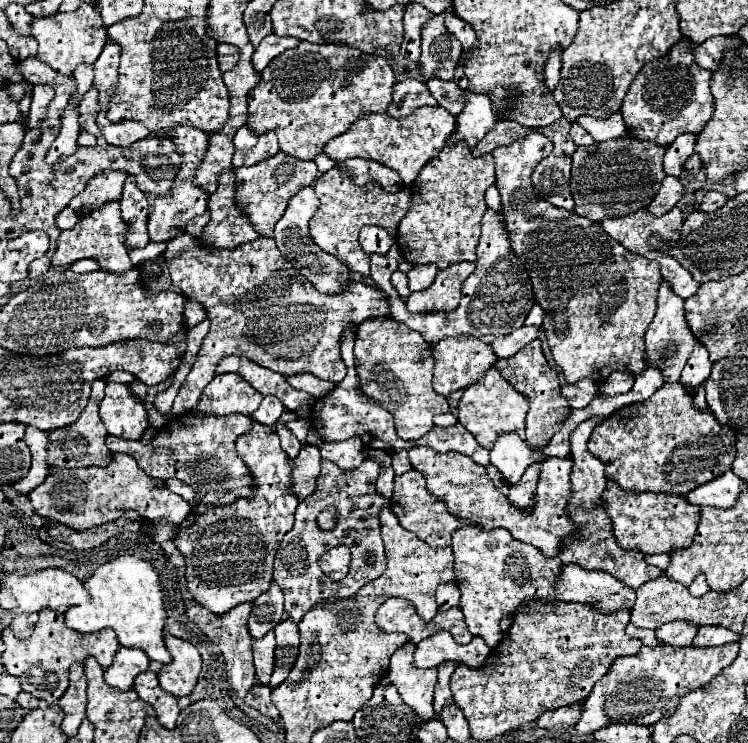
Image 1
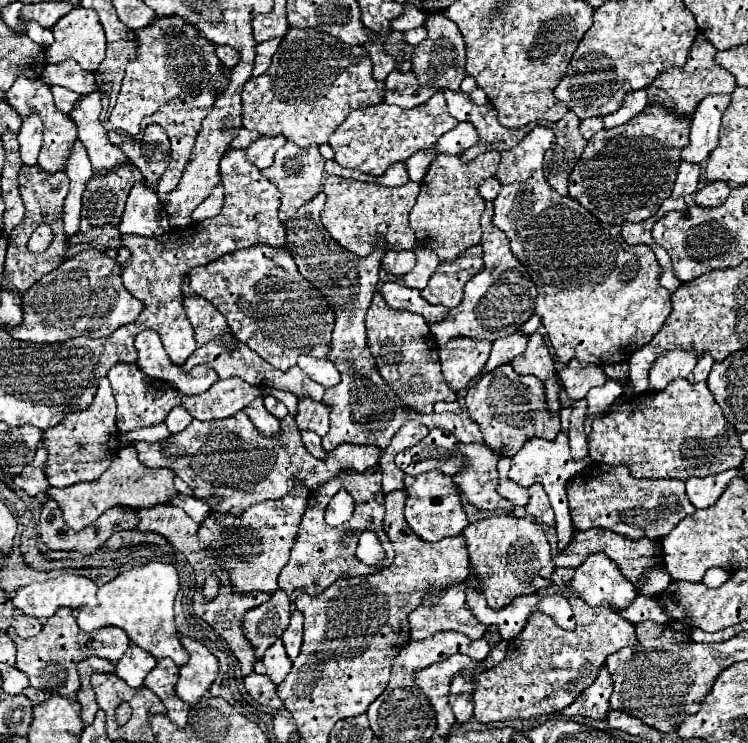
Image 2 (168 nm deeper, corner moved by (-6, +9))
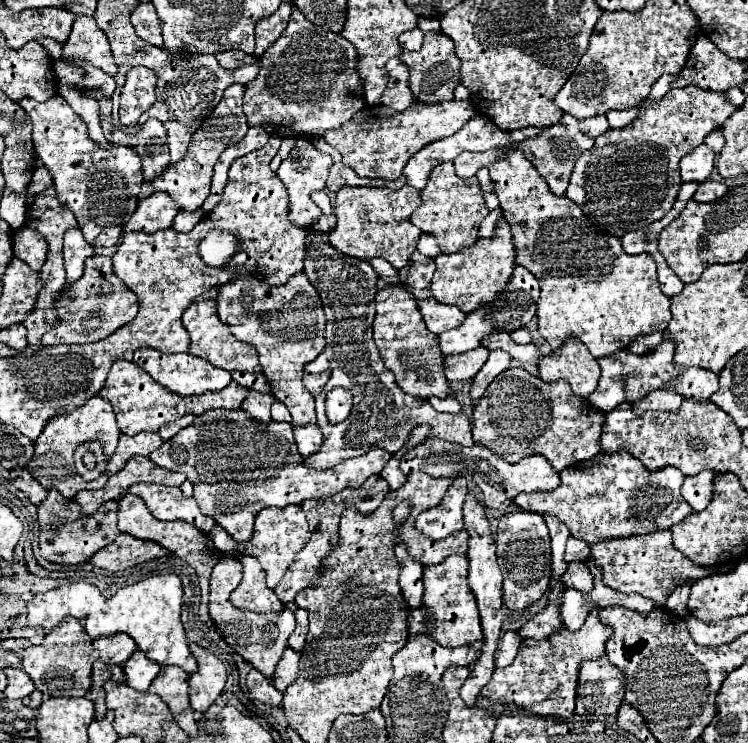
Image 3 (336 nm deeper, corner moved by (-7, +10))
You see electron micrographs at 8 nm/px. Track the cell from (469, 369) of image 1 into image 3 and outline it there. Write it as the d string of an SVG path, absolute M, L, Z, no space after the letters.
M477 347L463 355L447 355L445 357L445 377L447 381L463 381L473 379L477 371L485 365L489 357L489 349Z

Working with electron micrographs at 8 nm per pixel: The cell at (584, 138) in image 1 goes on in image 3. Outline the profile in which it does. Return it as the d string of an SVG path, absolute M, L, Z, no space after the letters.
M603 115L603 117L593 117L593 119L583 119L583 121L579 121L579 129L581 129L587 137L595 139L595 137L603 135L603 133L609 129L609 121L607 121L605 115Z

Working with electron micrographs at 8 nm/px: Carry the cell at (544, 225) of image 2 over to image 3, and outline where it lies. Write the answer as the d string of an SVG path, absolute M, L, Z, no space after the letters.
M521 149L507 151L503 159L489 167L489 171L493 191L501 203L501 211L511 225L513 241L517 247L515 261L517 265L529 269L541 283L541 297L537 301L539 333L551 345L551 349L557 349L569 335L575 335L585 343L591 355L599 359L619 349L627 349L637 335L651 333L653 329L667 329L671 321L671 301L659 289L657 269L651 255L623 253L621 239L599 231L573 201L557 197L549 191L547 181L525 159Z

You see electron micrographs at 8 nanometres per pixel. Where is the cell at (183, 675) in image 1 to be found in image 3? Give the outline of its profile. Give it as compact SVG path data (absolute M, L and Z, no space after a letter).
M191 643L189 647L199 663L199 671L193 673L189 679L191 707L199 713L205 713L215 703L215 699L223 693L227 671L225 671L225 665L207 649L195 643Z

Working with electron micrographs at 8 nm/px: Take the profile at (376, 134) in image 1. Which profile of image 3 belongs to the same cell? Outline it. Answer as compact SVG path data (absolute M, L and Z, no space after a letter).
M445 101L439 105L417 103L415 109L405 111L387 109L385 105L371 105L355 113L355 117L345 121L339 129L327 131L323 139L343 155L343 163L355 169L359 177L395 181L401 177L403 167L417 151L435 139L457 133L471 119L471 115L475 115L471 101Z

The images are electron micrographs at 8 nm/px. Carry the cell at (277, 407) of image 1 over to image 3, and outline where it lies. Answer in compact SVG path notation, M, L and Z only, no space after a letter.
M275 401L275 403L273 403L271 415L273 415L273 421L287 421L287 423L291 423L291 415L289 415L287 407L285 407L281 401Z

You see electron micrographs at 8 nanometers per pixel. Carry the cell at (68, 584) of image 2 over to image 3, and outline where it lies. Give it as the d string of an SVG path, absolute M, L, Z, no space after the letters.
M85 581L65 583L53 591L39 593L27 605L29 625L43 627L47 631L55 629L65 617L85 619L89 613L95 613L105 603L105 597L95 585Z

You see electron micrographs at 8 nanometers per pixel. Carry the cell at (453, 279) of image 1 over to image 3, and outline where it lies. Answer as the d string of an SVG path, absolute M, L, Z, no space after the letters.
M499 217L495 227L495 237L483 239L479 237L471 247L465 247L451 255L435 257L437 271L431 281L431 293L439 303L455 305L463 313L471 313L479 309L483 303L491 303L507 285L515 269L515 243L511 237L511 229L505 217Z

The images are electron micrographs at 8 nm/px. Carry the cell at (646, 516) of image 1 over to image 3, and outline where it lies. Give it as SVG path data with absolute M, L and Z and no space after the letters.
M597 453L593 459L563 469L561 483L555 491L521 493L515 497L515 505L525 511L553 515L571 529L575 539L595 545L605 539L671 529L683 521L693 511L679 493L683 479L685 475L675 467L647 471L631 453Z

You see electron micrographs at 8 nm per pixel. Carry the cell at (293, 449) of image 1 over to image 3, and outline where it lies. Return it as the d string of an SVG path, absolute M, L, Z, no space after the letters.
M211 409L181 429L173 439L165 441L149 459L165 469L181 471L195 485L193 497L201 513L213 517L237 543L247 543L253 535L255 515L265 507L299 505L305 499L321 499L335 495L347 487L363 485L371 475L379 475L391 459L385 449L371 449L369 453L341 461L333 469L317 471L303 465L293 439L291 423L263 423L253 419L247 411Z

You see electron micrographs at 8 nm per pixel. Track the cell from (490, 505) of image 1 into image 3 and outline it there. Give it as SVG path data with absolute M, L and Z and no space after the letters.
M659 531L659 533L647 533L645 537L625 537L625 539L611 539L601 541L591 547L591 557L597 565L603 567L603 583L609 585L615 591L621 593L639 593L657 605L665 605L669 595L685 585L695 583L707 575L713 575L719 571L719 567L703 567L695 565L683 553L679 553L673 547L673 535L671 531Z

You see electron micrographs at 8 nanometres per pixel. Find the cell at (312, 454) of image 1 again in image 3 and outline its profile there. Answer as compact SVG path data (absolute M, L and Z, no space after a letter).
M317 425L293 427L293 433L295 433L295 441L297 441L297 447L299 447L301 455L315 453L321 447L321 443L323 443L323 435L321 435Z

